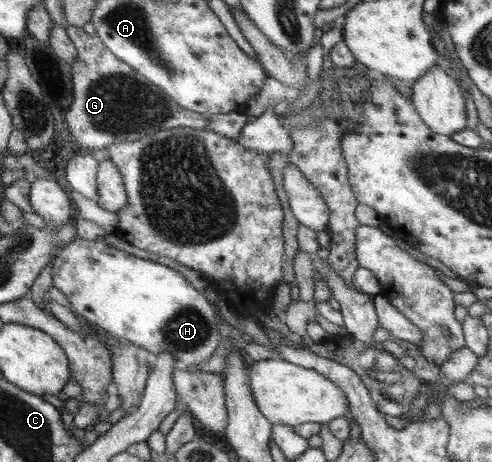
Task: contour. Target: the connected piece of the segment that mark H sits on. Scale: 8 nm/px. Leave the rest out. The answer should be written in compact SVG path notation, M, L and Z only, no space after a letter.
M78 235L58 251L51 265L52 285L67 296L74 310L82 317L115 339L147 350L153 357L161 352L174 352L176 369L200 370L199 366L209 360L224 338L218 328L216 306L191 286L184 276L166 265L136 257L109 246L102 239L90 240Z

